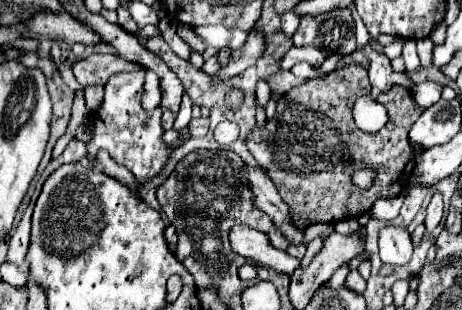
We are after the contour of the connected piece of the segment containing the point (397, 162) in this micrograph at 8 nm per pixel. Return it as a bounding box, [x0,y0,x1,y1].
[247,65,419,229]

